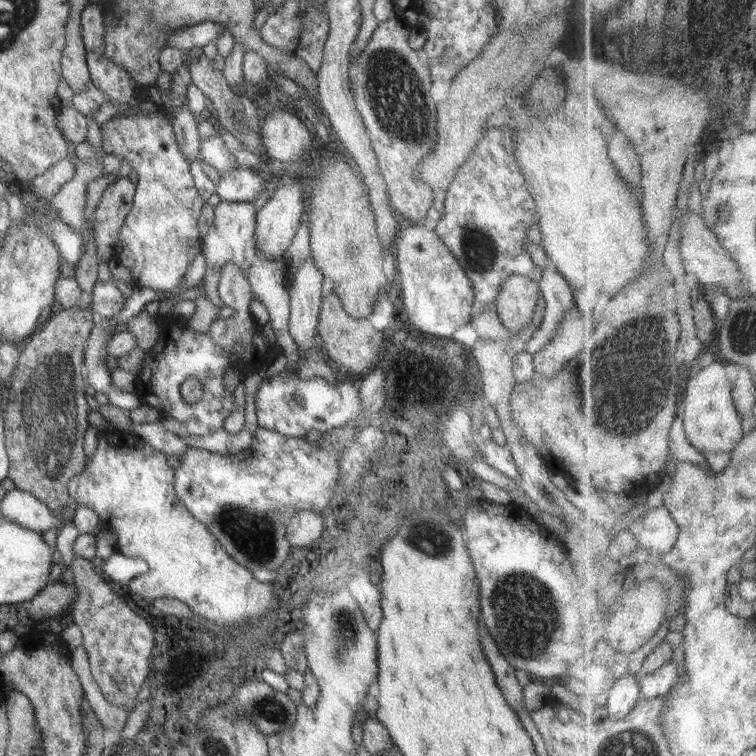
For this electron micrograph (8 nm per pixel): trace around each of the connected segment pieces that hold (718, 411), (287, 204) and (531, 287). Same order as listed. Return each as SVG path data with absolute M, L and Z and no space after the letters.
M714 362L704 367L686 386L685 425L691 443L702 452L730 452L744 440L744 420L733 395L735 382L730 380L727 364Z
M272 176L270 193L271 196L266 204L256 214L256 243L266 259L276 261L276 259L283 257L297 234L304 212L304 198L298 178L277 179Z
M513 275L502 283L494 304L502 324L512 334L520 333L532 322L538 296L539 285L530 278Z

